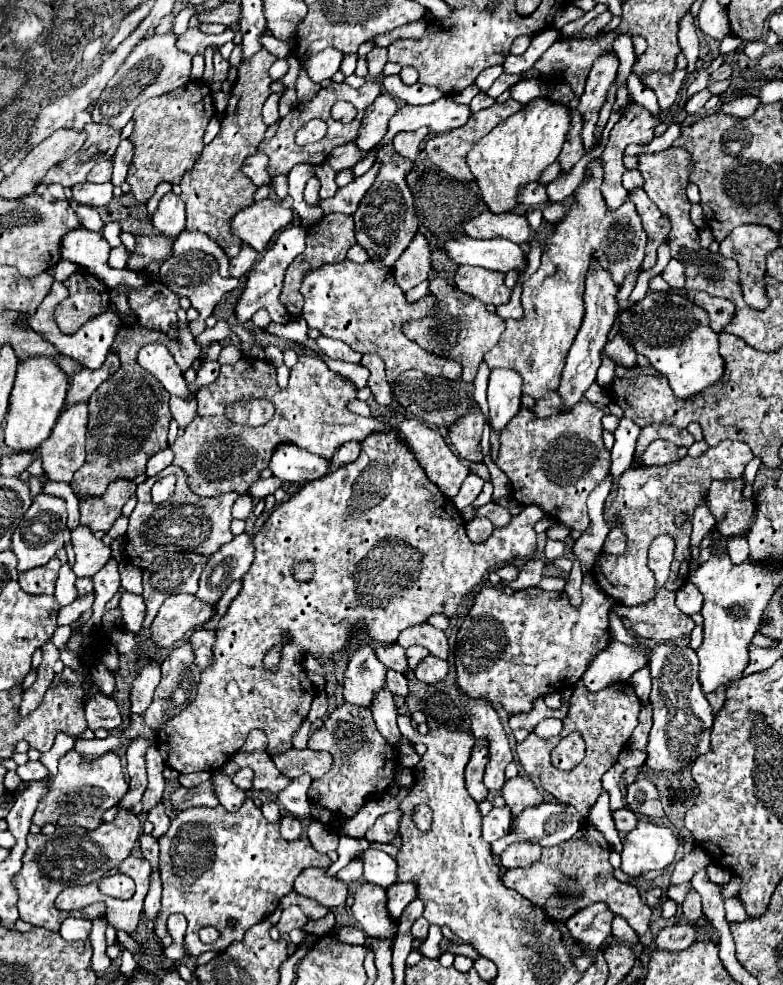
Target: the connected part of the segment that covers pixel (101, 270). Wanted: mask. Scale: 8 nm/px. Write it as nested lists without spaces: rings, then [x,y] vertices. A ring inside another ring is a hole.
[[[85,228],[69,232],[61,244],[61,256],[65,260],[89,268],[89,272],[95,274],[107,286],[115,286],[119,284],[119,280],[123,280],[123,284],[127,284],[129,288],[139,288],[147,282],[147,278],[139,272],[109,268],[107,266],[109,250],[111,246],[107,244],[101,232],[91,232]]]

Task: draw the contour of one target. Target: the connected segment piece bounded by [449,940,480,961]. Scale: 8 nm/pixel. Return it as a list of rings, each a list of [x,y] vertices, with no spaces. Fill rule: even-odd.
[[[454,940],[452,943],[450,942],[449,952],[452,953],[454,956],[468,956],[474,961],[480,957],[478,952],[471,945],[465,943],[459,944],[456,940]]]

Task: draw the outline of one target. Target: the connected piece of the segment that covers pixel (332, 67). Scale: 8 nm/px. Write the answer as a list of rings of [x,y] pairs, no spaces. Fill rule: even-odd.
[[[325,48],[323,52],[311,56],[311,60],[305,60],[303,64],[307,64],[307,72],[311,74],[311,80],[323,82],[339,70],[343,58],[345,54],[339,52],[337,48]]]

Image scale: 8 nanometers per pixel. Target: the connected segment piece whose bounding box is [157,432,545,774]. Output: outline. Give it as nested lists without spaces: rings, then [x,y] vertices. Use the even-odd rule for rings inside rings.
[[[377,432],[375,436],[369,436],[367,440],[363,440],[361,444],[361,456],[359,460],[343,466],[343,468],[337,468],[333,470],[331,474],[325,474],[323,478],[319,480],[313,480],[309,482],[307,486],[303,486],[299,490],[297,496],[289,498],[287,502],[279,504],[269,520],[263,524],[263,528],[255,534],[253,538],[253,544],[255,544],[255,560],[249,568],[249,572],[243,576],[241,580],[241,592],[237,594],[237,598],[231,602],[227,614],[219,620],[217,624],[217,642],[213,646],[213,654],[215,654],[215,662],[201,672],[201,682],[199,682],[199,690],[197,690],[197,696],[195,700],[183,708],[173,720],[167,720],[165,724],[165,734],[163,730],[159,732],[157,736],[157,746],[159,750],[163,752],[163,760],[167,760],[167,766],[171,766],[173,770],[177,772],[199,772],[199,770],[207,770],[207,772],[213,772],[213,770],[221,770],[227,760],[241,748],[241,744],[247,740],[247,734],[253,730],[253,728],[263,728],[267,732],[267,738],[269,738],[269,746],[267,746],[267,754],[273,758],[273,756],[279,756],[279,754],[285,754],[287,750],[293,748],[291,744],[291,738],[293,734],[299,730],[301,722],[307,718],[309,714],[309,708],[311,708],[311,702],[315,698],[315,686],[313,682],[307,678],[307,672],[303,670],[303,660],[307,654],[313,654],[315,658],[333,658],[337,652],[343,652],[349,648],[351,640],[355,640],[363,630],[367,632],[367,636],[371,636],[371,640],[375,642],[383,642],[383,644],[393,644],[397,642],[399,634],[409,628],[409,626],[415,626],[415,624],[423,624],[427,622],[427,618],[431,614],[443,614],[447,618],[453,618],[455,612],[457,612],[457,606],[459,602],[465,598],[467,592],[471,592],[473,588],[477,588],[483,578],[497,570],[499,566],[505,566],[505,564],[513,564],[517,560],[529,560],[535,552],[537,552],[537,532],[535,532],[535,524],[543,518],[543,510],[539,506],[525,506],[521,510],[521,514],[513,516],[511,522],[503,528],[495,528],[493,534],[485,540],[485,542],[471,542],[465,534],[465,520],[461,518],[461,512],[453,506],[453,500],[447,498],[425,474],[425,470],[417,464],[417,460],[411,456],[411,452],[407,452],[399,440],[395,440],[395,434],[389,434],[389,432]],[[299,562],[311,562],[315,566],[315,572],[313,572],[313,578],[309,582],[299,582],[295,580],[293,576],[293,566],[299,564]],[[277,644],[283,644],[281,646],[281,666],[277,672],[269,672],[263,668],[263,656],[265,652],[271,648],[271,646],[277,646]]]

